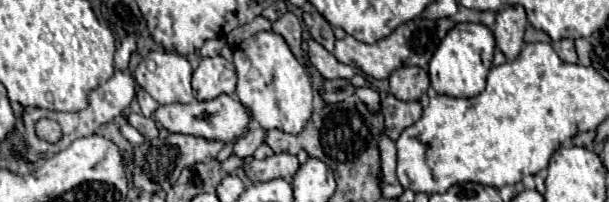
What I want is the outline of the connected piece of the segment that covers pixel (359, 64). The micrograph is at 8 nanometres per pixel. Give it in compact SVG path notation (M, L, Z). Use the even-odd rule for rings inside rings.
M416 18L412 22L406 22L404 26L398 26L388 38L374 42L374 44L364 44L358 42L356 38L348 36L344 40L336 40L336 50L334 56L340 62L352 66L356 66L358 70L362 70L364 74L372 76L372 78L388 78L392 70L400 68L400 66L420 66L426 68L432 54L436 52L438 44L444 40L444 36L456 26L456 22L452 18L440 18L440 20L426 20L426 18Z

